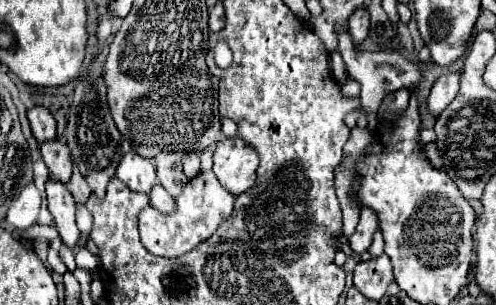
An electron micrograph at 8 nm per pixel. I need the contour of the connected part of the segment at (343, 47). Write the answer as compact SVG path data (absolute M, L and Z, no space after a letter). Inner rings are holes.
M335 26L337 30L337 52L341 54L347 74L355 80L361 82L361 106L369 116L377 116L377 110L381 106L381 98L385 98L385 94L393 94L397 88L415 88L421 82L421 72L419 66L411 60L407 60L403 54L399 54L397 50L379 50L379 52L363 52L353 44L351 34L347 32L347 28L343 26Z

